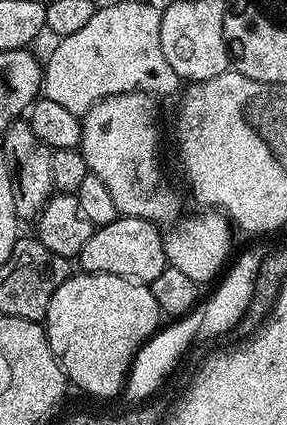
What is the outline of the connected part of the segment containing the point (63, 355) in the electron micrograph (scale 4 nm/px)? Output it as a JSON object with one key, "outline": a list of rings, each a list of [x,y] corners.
{"outline":[[[73,273],[55,289],[43,326],[53,355],[63,360],[63,369],[71,381],[81,383],[88,391],[109,395],[109,391],[117,391],[133,347],[137,347],[141,339],[145,340],[154,325],[162,326],[157,320],[160,312],[155,297],[151,297],[144,283],[118,275]]]}

